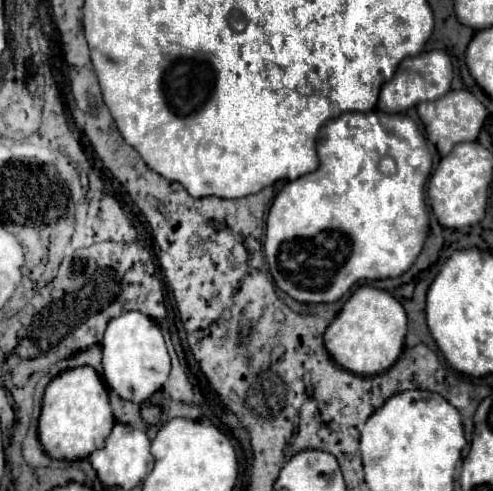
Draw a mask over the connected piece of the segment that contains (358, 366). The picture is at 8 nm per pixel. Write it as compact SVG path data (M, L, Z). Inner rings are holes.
M360 285L344 303L338 317L328 325L324 333L324 345L342 369L356 375L378 375L394 365L402 353L406 331L408 319L400 301L388 291Z

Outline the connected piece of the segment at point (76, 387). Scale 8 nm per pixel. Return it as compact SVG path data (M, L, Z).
M76 367L62 371L48 383L38 423L38 437L52 459L86 459L110 435L114 423L108 391L98 373L92 367Z

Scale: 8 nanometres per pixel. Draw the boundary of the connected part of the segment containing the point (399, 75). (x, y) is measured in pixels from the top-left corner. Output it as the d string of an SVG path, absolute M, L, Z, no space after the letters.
M424 51L416 57L406 57L394 77L382 85L380 99L378 99L378 111L384 113L406 113L410 107L416 107L420 101L434 101L442 93L450 89L452 81L452 63L450 57L444 51Z

